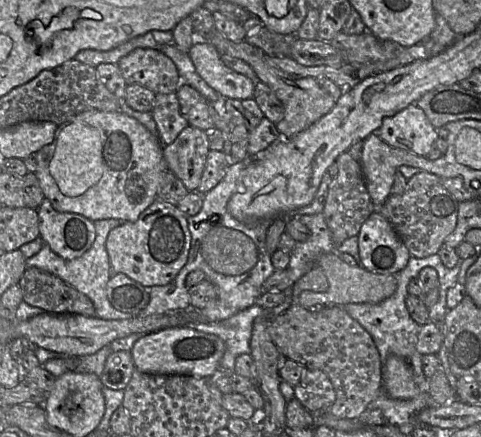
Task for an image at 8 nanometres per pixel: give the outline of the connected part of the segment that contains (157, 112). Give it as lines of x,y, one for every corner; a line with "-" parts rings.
176,93
155,94
155,102
151,115
157,127
161,144
171,144
189,123
181,114

